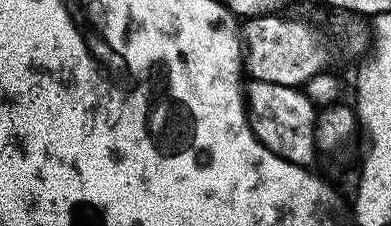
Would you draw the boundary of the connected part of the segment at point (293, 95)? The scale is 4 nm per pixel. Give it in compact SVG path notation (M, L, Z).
M251 80L245 86L246 107L250 115L250 125L254 134L277 157L283 157L293 165L313 166L316 142L314 126L316 124L316 106L309 100L305 92L293 85L280 83L264 83Z

